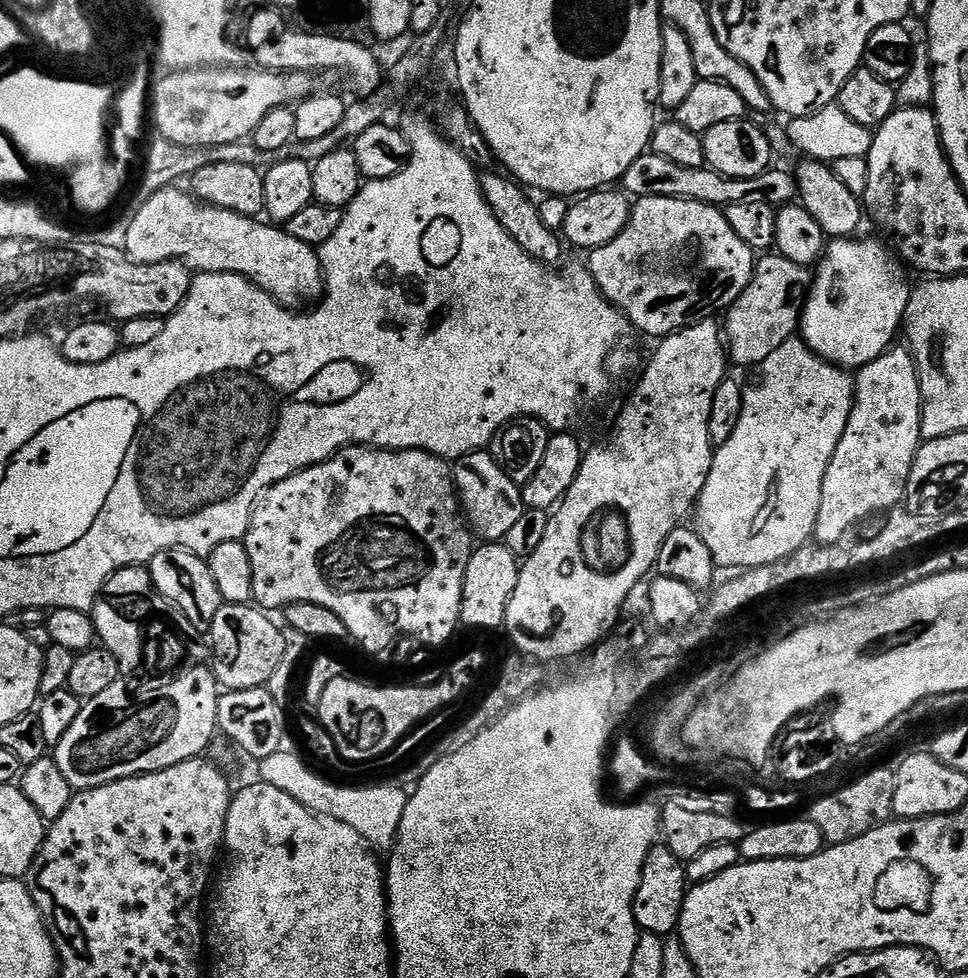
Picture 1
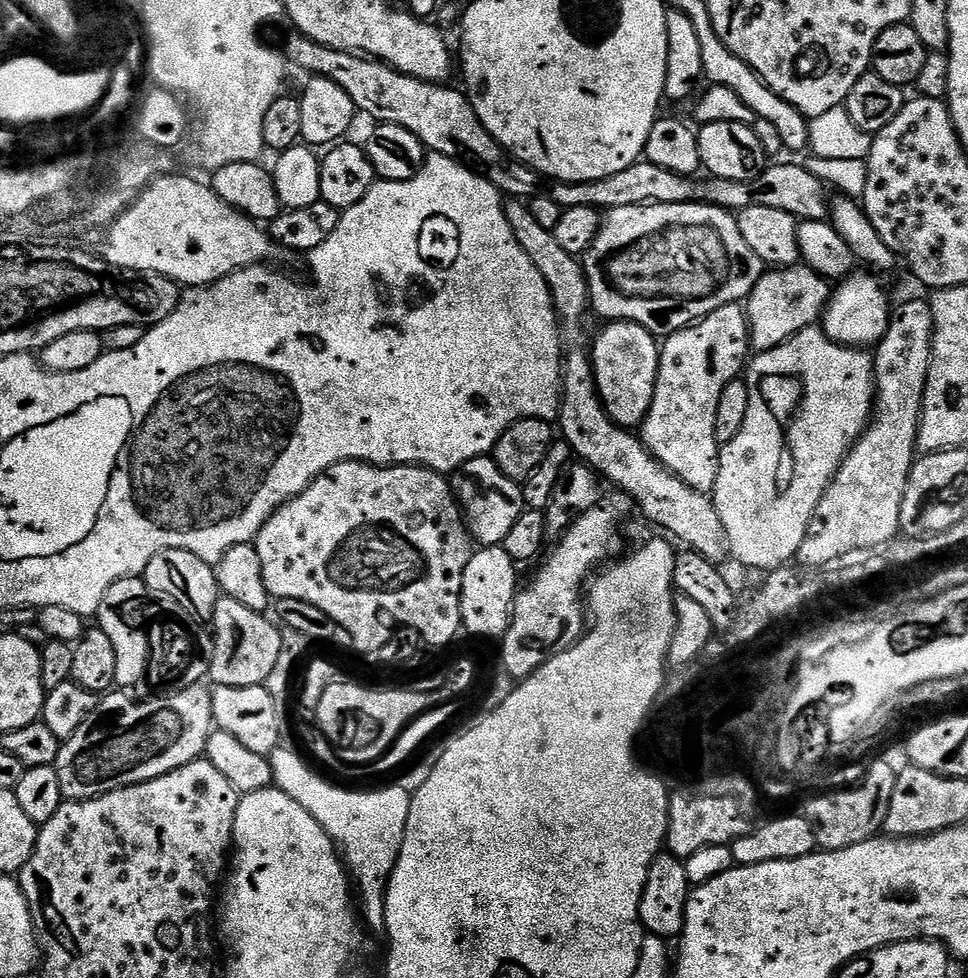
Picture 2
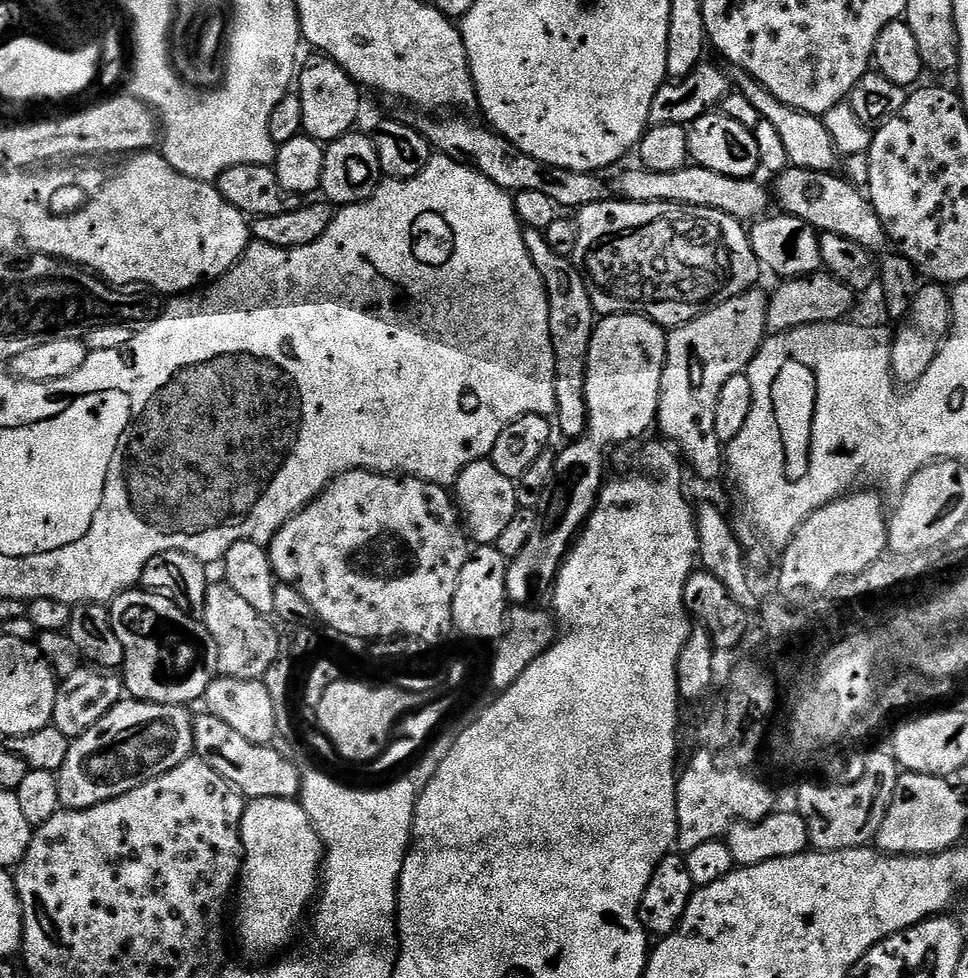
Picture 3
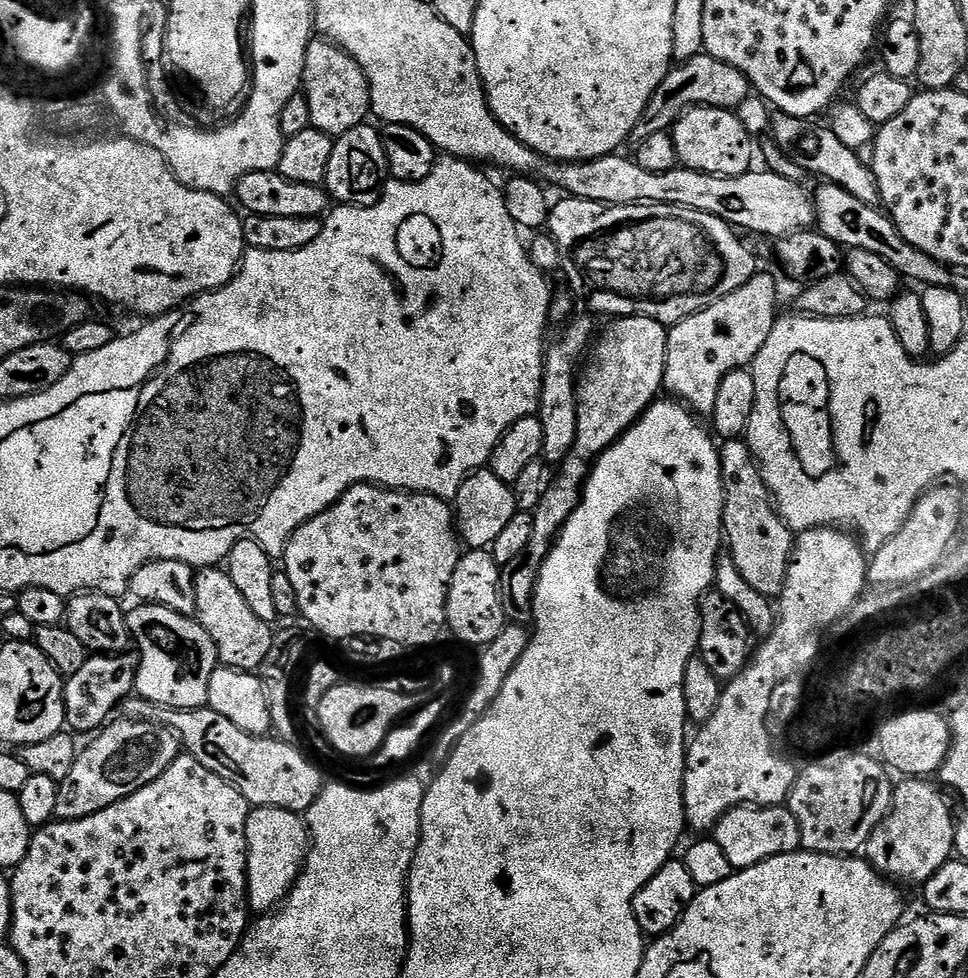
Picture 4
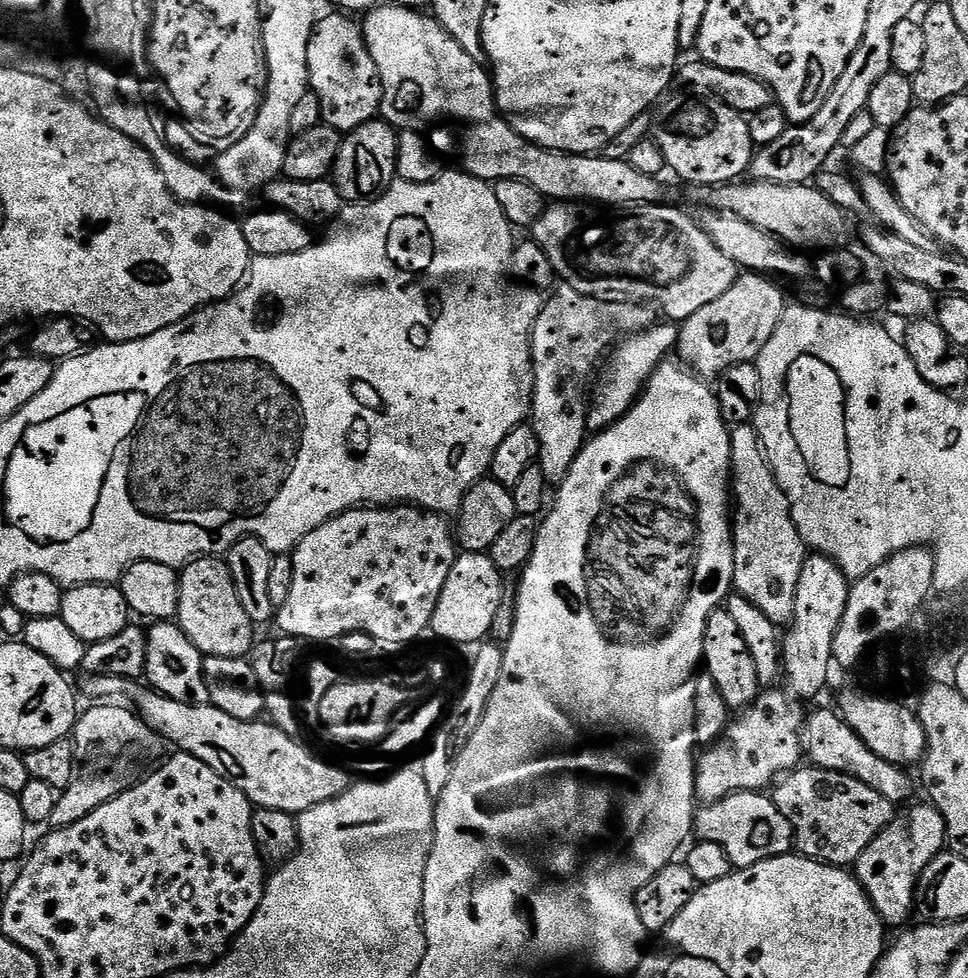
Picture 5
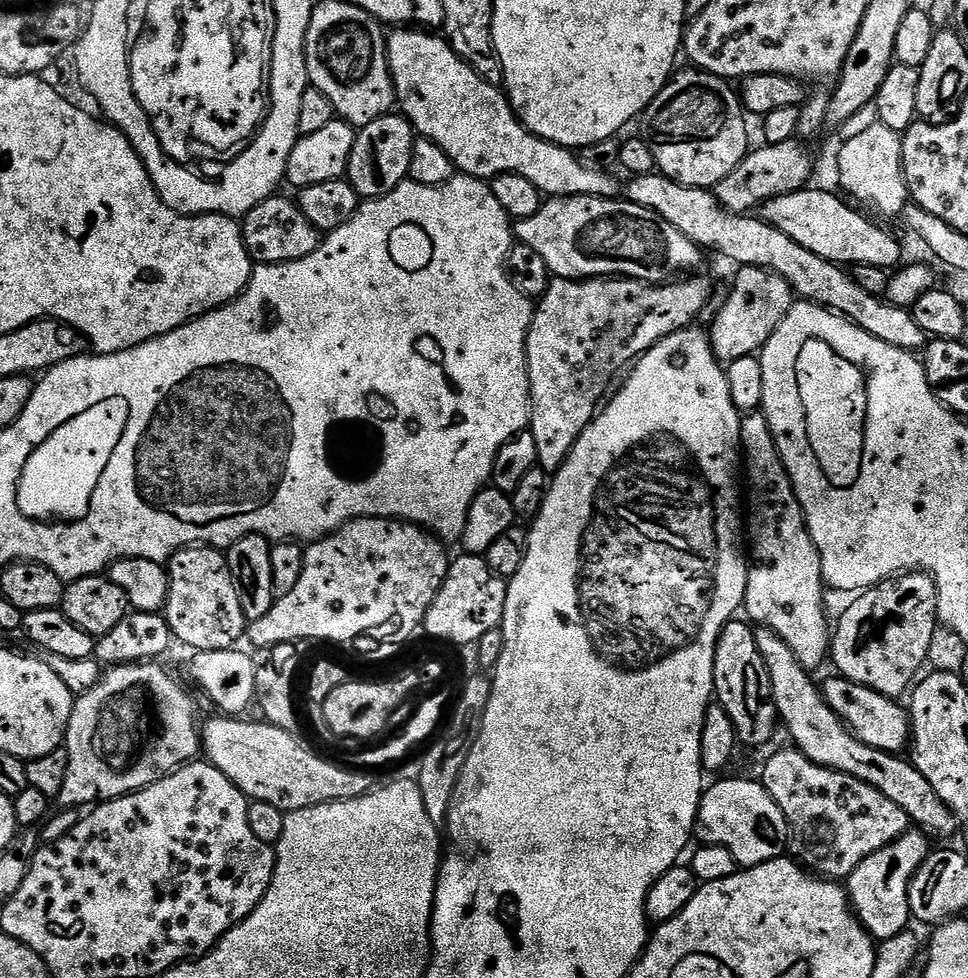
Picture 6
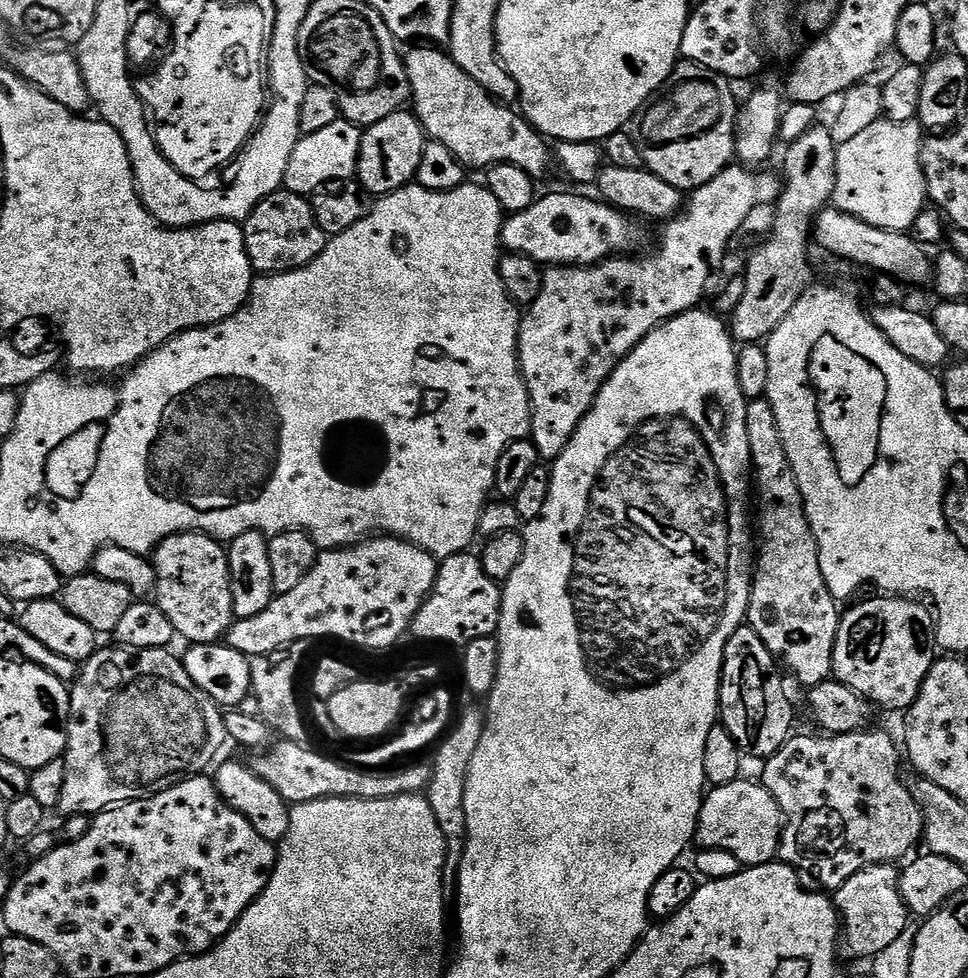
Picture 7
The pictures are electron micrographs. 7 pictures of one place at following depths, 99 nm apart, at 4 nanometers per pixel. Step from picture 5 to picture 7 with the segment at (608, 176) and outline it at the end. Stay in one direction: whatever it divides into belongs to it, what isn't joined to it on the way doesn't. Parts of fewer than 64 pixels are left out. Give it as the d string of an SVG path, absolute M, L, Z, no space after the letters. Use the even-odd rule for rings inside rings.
M436 46L413 48L416 49L404 56L406 74L412 91L410 104L425 133L431 139L442 142L442 146L446 146L446 150L450 150L450 154L454 154L454 158L458 158L468 170L487 170L494 164L513 164L526 170L526 174L533 178L541 178L540 176L547 174L548 163L551 165L554 160L549 141L541 136L515 107L499 104L491 94L482 90L482 86L478 86L478 82L474 82L474 78L470 78L470 74L466 74L466 70L462 70L452 61L447 51Z

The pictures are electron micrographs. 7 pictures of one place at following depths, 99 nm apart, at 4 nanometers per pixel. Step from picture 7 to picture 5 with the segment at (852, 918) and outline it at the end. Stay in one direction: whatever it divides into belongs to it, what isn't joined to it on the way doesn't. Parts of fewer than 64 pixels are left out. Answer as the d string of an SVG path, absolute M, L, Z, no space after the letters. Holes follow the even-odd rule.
M923 803L905 807L901 816L900 813L893 815L892 821L877 834L874 842L862 850L854 865L856 879L870 898L874 910L888 926L909 923L908 915L914 912L920 875L946 848L948 827L942 814L932 803Z

